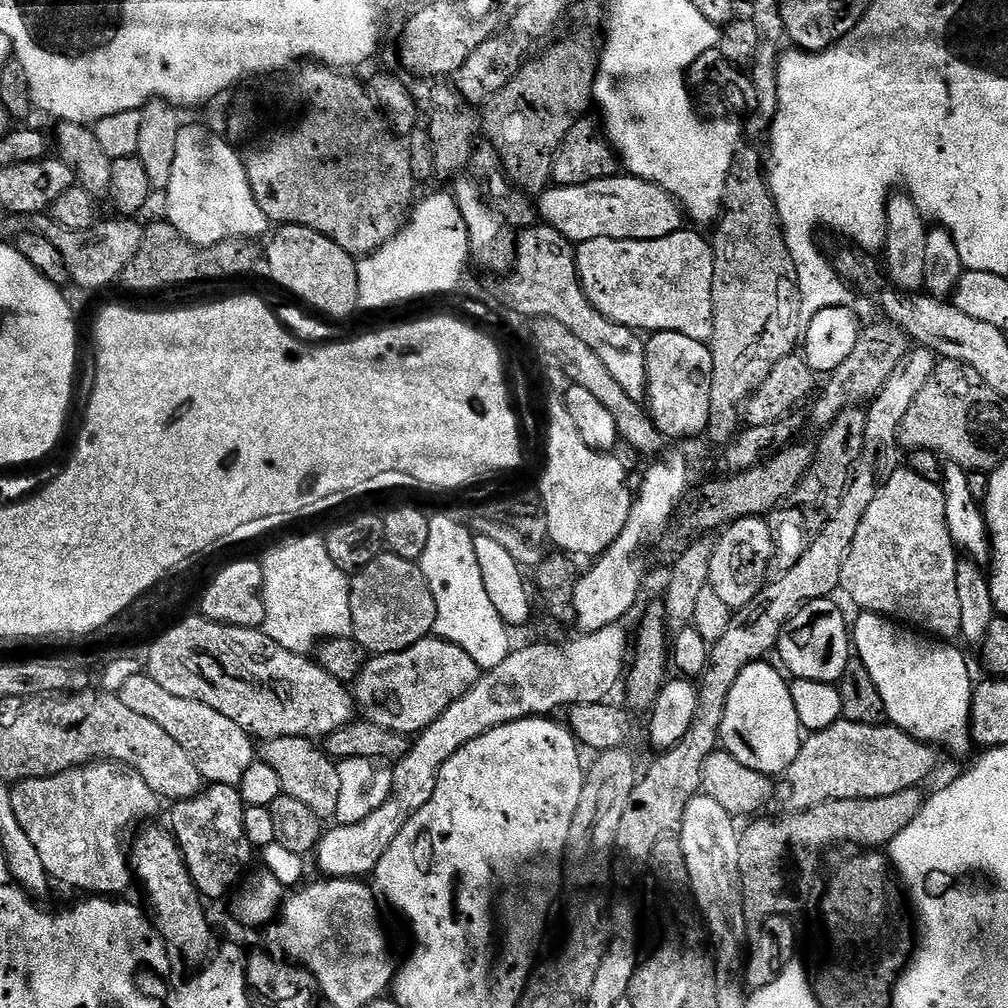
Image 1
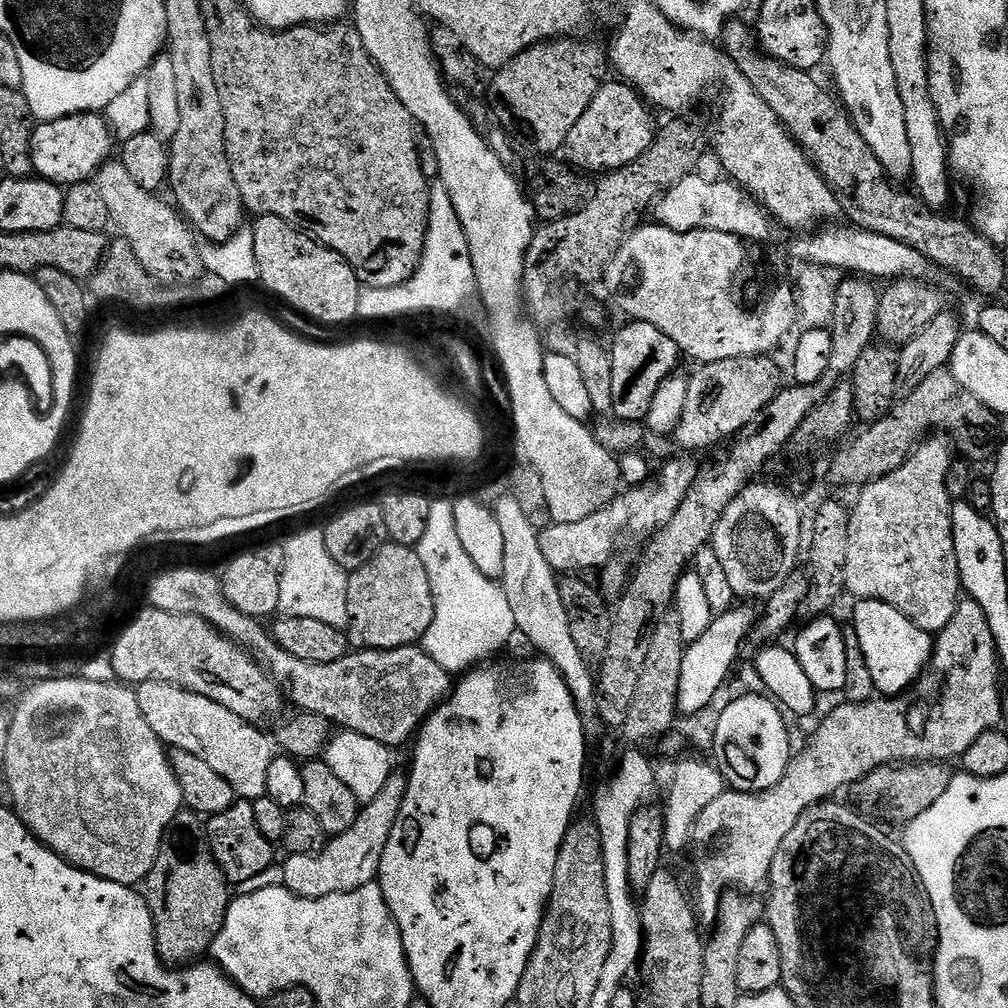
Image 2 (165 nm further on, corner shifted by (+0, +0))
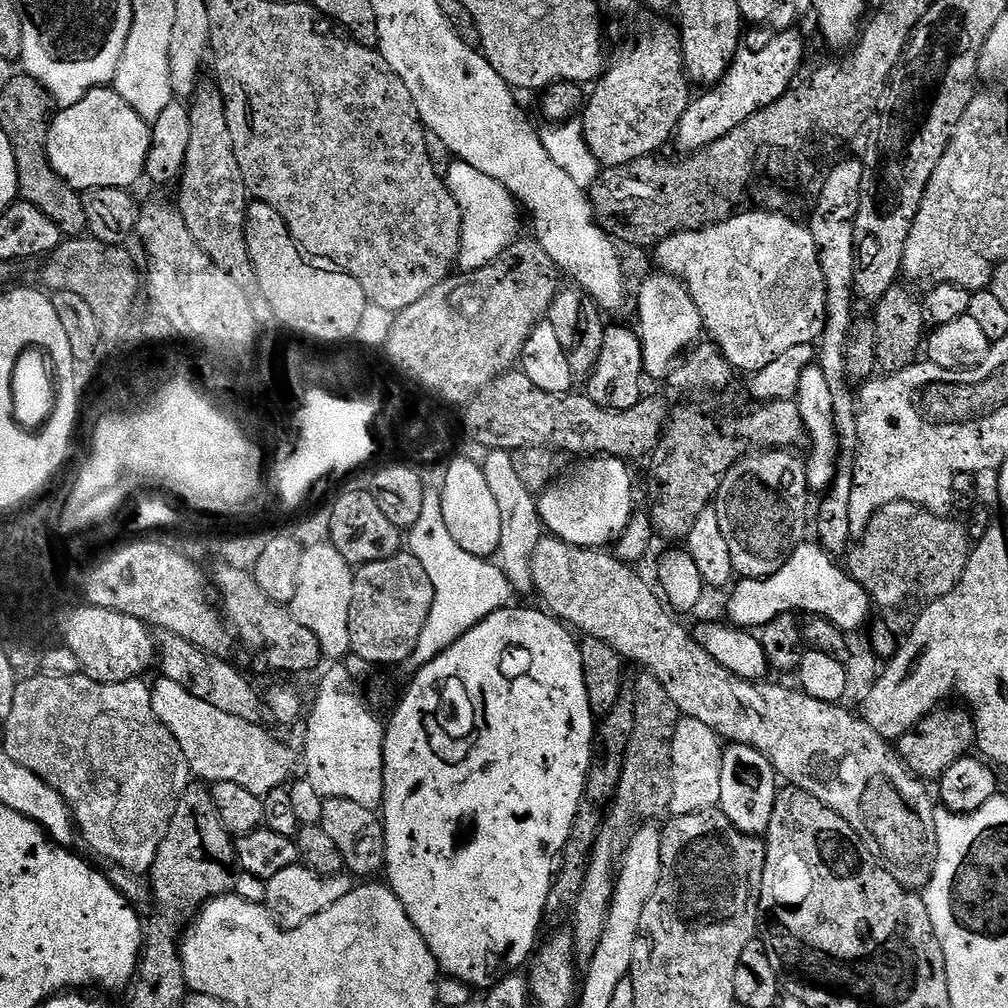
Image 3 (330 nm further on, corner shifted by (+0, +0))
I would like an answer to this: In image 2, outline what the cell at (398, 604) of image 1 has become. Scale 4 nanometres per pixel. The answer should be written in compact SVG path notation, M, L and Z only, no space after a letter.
M387 543L358 570L348 577L348 643L356 650L394 650L410 648L423 641L426 630L434 622L436 603L430 590L430 574L422 566L422 558L416 548L407 548L401 544Z

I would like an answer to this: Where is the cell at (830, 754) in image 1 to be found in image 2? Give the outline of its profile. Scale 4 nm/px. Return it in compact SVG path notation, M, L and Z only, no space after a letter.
M969 598L961 599L959 606L956 608L954 618L950 618L950 622L946 622L946 626L935 637L932 646L932 659L928 661L927 668L920 673L920 679L912 685L911 689L898 696L889 696L887 698L873 698L867 700L864 704L849 704L840 702L840 705L821 722L816 728L816 733L812 736L812 741L805 746L804 749L797 751L793 755L792 760L788 763L786 774L782 774L782 778L774 786L770 786L770 790L765 792L738 792L735 790L725 790L722 794L718 794L718 798L714 798L714 802L710 802L710 806L706 806L706 810L702 810L702 814L698 818L698 822L694 826L690 837L690 853L692 852L692 864L696 867L696 896L694 894L695 912L699 919L710 926L717 923L720 914L720 901L724 899L729 890L743 890L745 893L752 894L769 883L772 874L772 863L774 862L774 854L778 854L778 846L782 846L782 838L786 838L786 834L790 834L790 830L794 830L794 825L798 822L798 818L810 806L815 804L823 804L831 801L835 792L843 790L847 784L856 786L863 781L865 776L869 776L872 772L879 772L882 768L887 768L894 764L902 764L905 762L923 762L926 760L935 760L937 762L952 762L952 759L962 758L966 754L966 750L970 750L970 746L974 746L974 742L978 742L978 738L982 738L982 734L999 729L1000 719L1004 716L1004 708L1002 706L1002 698L1000 696L1000 680L1002 673L1000 667L999 654L996 652L994 636L990 632L990 625L986 620L986 615L982 612L982 607L978 606L978 602Z

